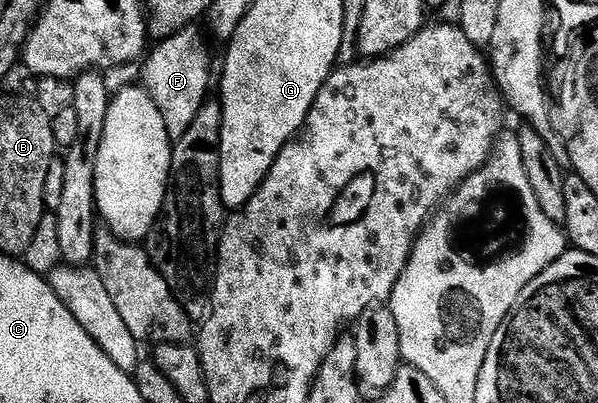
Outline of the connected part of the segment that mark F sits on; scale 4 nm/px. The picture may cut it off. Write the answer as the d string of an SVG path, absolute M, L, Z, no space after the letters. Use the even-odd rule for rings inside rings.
M193 25L176 31L169 39L159 40L147 52L144 63L144 80L142 86L148 91L162 113L162 121L166 121L169 139L175 141L190 129L194 117L198 117L198 109L209 98L208 86L213 86L212 55L204 44L205 32Z

